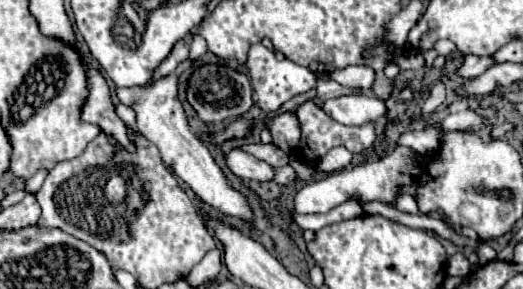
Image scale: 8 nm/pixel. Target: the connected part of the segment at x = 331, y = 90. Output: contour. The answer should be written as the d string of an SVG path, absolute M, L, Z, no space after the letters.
M318 79L318 85L316 85L318 93L316 97L312 99L316 105L322 105L324 99L330 99L330 97L338 97L338 95L358 95L362 93L360 89L352 89L352 87L344 87L340 83L336 83L334 79Z

